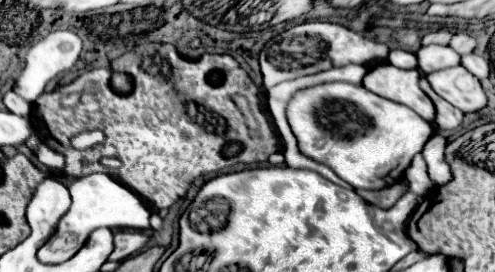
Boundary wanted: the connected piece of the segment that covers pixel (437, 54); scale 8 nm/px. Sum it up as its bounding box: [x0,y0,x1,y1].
[416,46,460,74]

